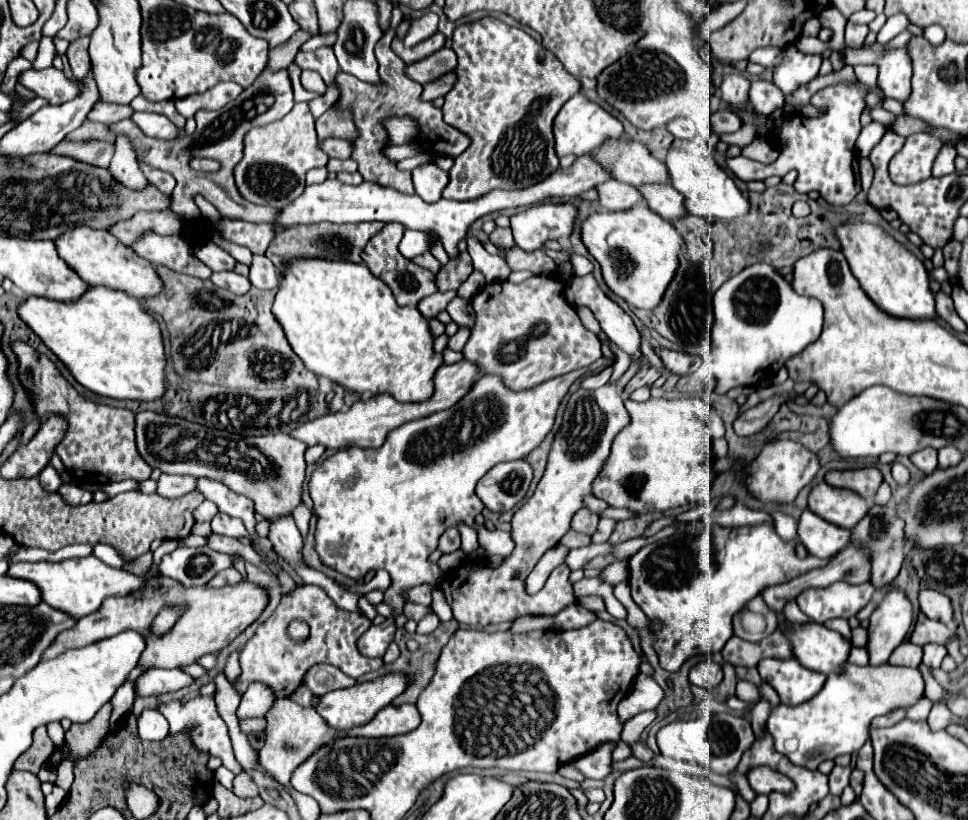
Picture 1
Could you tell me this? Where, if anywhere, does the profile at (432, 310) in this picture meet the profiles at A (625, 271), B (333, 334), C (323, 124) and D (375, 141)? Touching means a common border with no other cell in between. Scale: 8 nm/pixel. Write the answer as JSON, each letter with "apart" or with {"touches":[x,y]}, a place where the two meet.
{"A":"apart","B":{"touches":[421,313]},"C":"apart","D":"apart"}

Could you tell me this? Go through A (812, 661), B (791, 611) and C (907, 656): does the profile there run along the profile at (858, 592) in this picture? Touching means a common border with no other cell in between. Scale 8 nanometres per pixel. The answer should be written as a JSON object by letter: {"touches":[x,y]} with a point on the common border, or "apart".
{"A":{"touches":[817,622]},"B":{"touches":[801,610]},"C":"apart"}

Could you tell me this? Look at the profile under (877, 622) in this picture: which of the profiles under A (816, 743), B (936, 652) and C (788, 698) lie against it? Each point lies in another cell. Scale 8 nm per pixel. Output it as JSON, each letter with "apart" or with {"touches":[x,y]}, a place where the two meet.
{"A":{"touches":[877,665]},"B":"apart","C":"apart"}

